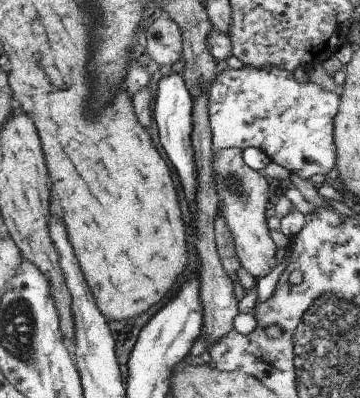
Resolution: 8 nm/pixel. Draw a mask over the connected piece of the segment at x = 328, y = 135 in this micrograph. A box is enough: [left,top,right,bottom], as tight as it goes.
[208,66,340,180]

